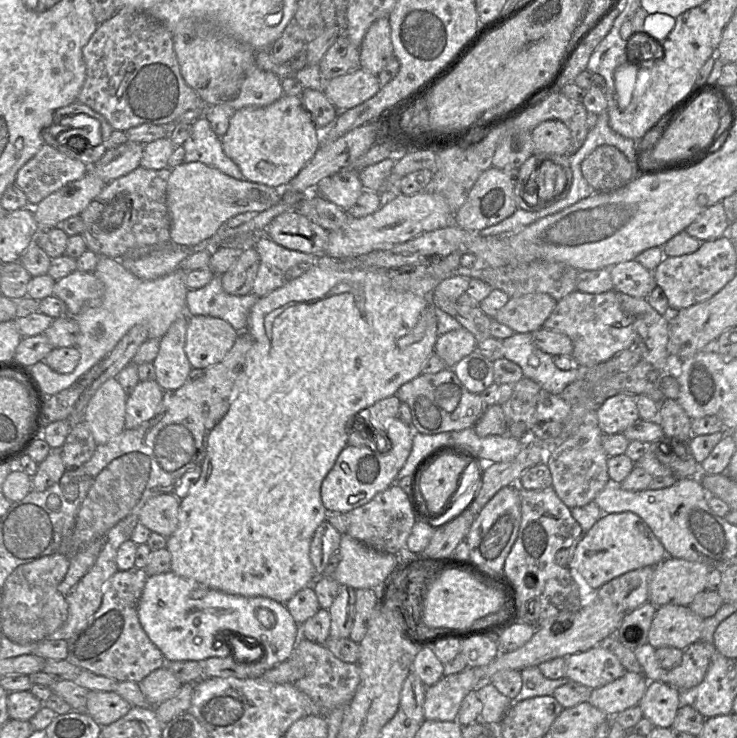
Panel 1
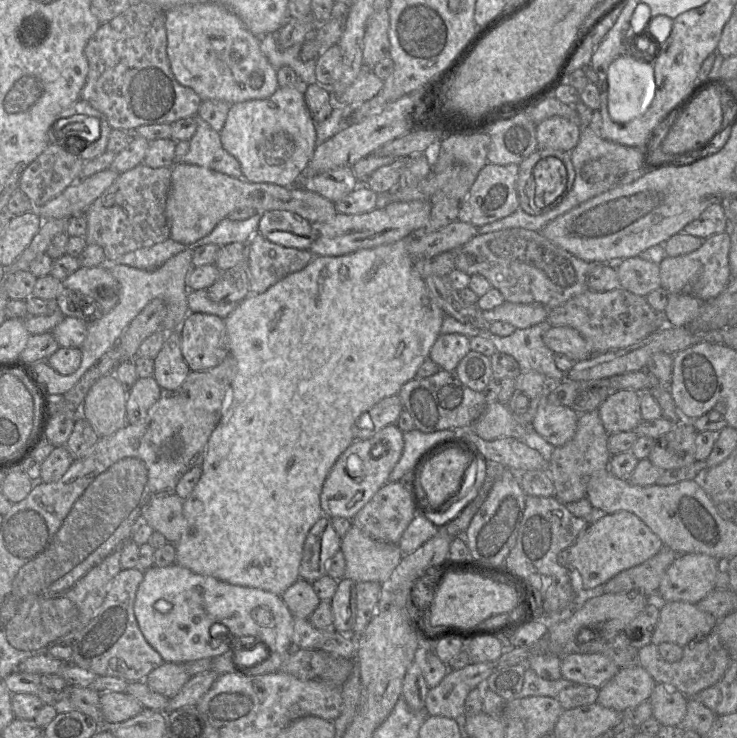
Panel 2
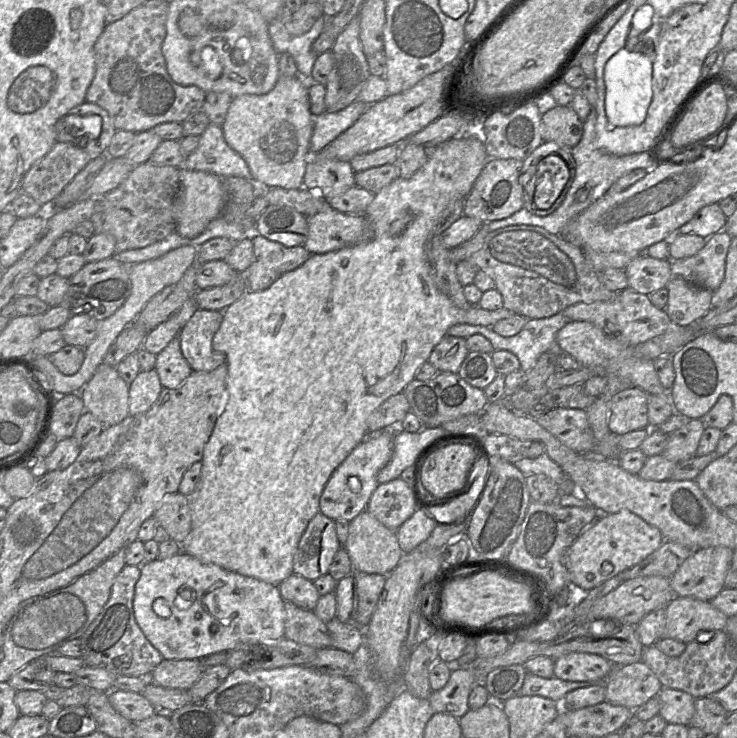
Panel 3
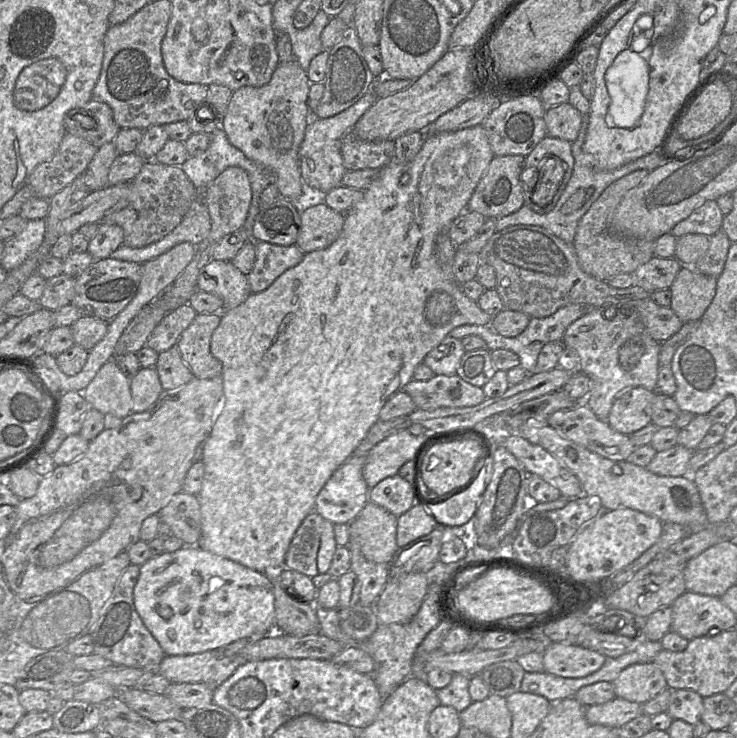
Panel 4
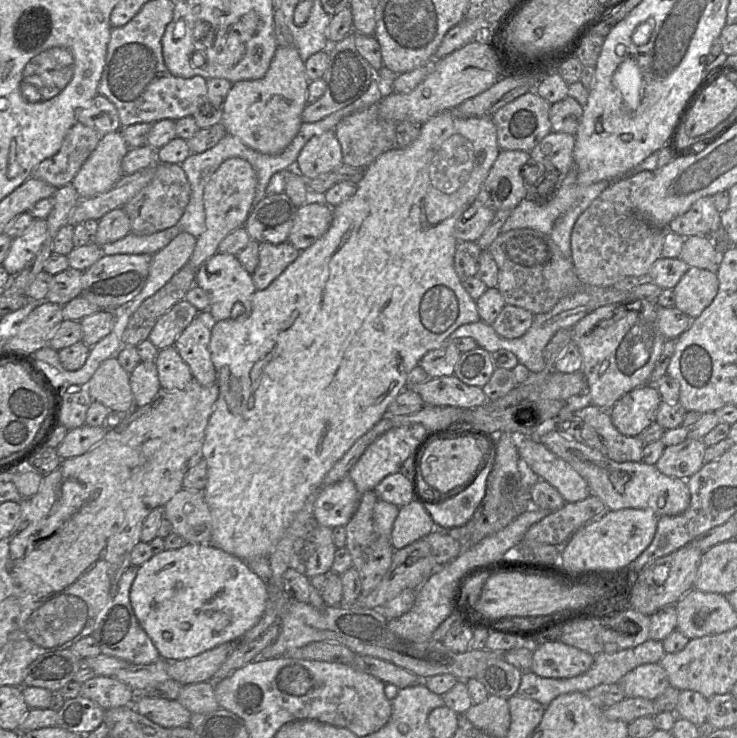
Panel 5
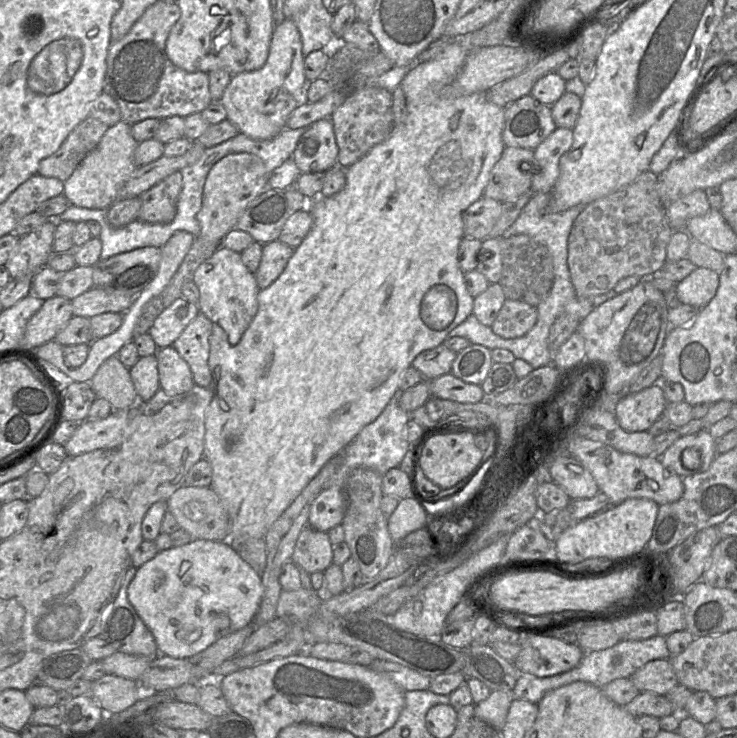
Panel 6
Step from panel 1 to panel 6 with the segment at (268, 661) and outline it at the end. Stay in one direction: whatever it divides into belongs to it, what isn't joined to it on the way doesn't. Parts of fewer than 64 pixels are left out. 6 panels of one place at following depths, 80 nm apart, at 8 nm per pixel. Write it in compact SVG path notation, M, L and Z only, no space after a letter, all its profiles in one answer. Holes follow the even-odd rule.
M193 539L187 544L178 547L172 546L169 549L159 551L151 560L138 567L133 580L129 584L127 595L129 602L134 607L138 616L152 633L159 654L175 659L189 659L190 657L204 651L221 637L238 631L253 622L262 601L263 584L261 575L259 575L247 562L245 562L230 546L229 540L213 541L206 539Z

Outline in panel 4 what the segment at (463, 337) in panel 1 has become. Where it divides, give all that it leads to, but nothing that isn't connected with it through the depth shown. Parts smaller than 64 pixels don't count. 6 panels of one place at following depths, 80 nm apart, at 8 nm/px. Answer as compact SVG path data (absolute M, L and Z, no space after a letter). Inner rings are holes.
M447 335L439 346L431 350L423 360L435 375L454 375L466 353L461 339Z

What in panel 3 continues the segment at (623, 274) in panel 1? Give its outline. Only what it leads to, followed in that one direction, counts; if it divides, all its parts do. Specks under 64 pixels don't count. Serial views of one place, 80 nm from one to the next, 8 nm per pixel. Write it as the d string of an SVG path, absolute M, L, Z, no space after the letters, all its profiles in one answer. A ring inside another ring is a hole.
M646 254L635 256L625 268L629 287L646 295L666 287L672 278L671 261Z

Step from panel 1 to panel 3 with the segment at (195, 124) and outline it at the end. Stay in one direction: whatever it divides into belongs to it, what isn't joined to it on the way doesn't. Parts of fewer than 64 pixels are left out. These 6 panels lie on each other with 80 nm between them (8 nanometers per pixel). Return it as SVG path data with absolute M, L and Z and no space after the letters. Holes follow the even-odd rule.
M211 123L199 136L197 149L184 159L180 168L208 172L221 178L235 176L252 180L248 164L226 143L222 127Z

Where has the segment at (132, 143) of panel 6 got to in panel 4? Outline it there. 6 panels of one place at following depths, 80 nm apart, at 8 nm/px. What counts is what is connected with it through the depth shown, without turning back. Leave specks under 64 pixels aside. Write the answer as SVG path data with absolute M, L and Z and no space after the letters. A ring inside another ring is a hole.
M113 142L106 143L98 148L93 159L84 172L85 184L90 192L108 186L108 173L114 160L119 156Z

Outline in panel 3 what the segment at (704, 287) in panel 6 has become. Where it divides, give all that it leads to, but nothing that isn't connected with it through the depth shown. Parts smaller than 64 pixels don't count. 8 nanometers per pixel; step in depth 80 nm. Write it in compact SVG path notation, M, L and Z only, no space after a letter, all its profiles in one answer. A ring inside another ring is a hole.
M672 277L668 289L667 312L672 324L688 326L703 317L712 306L713 292L681 277Z

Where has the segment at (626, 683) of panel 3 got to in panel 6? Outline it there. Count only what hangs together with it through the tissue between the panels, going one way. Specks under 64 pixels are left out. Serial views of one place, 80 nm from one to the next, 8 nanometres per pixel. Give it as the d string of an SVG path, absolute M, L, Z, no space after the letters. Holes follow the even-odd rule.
M656 659L647 662L630 677L640 692L654 692L665 695L678 683L669 659Z

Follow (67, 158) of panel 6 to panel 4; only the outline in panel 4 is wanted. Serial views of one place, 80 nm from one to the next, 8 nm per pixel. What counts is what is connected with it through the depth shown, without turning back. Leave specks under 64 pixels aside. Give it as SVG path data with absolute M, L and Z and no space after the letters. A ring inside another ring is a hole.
M66 132L56 154L35 167L27 185L34 196L49 200L85 172L97 150L86 139Z

